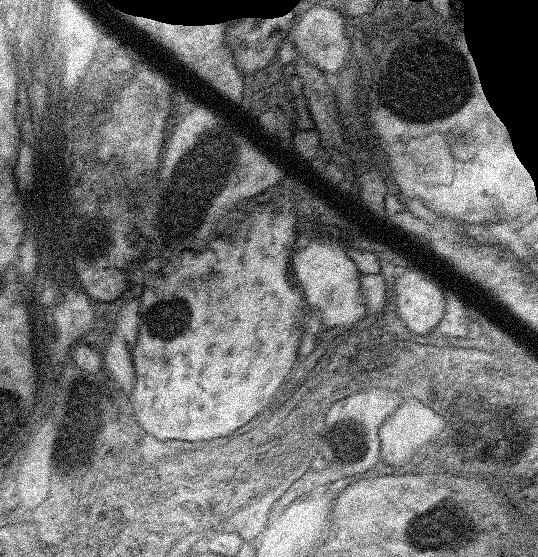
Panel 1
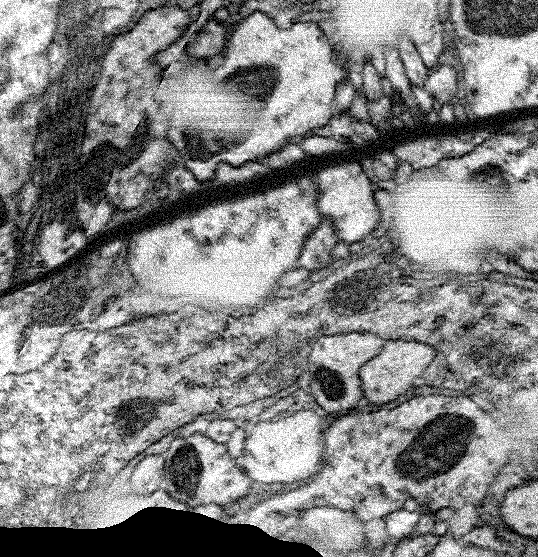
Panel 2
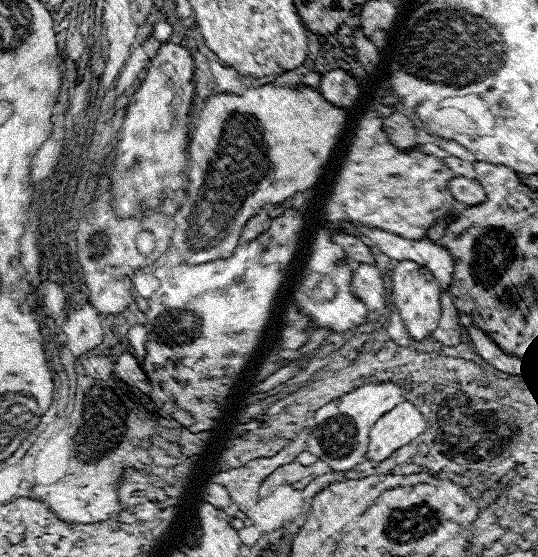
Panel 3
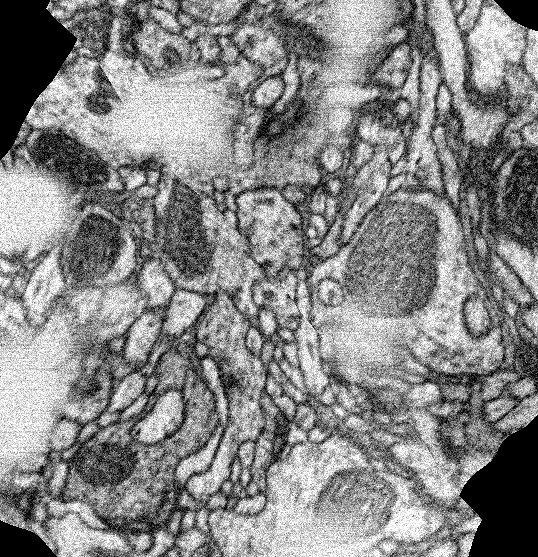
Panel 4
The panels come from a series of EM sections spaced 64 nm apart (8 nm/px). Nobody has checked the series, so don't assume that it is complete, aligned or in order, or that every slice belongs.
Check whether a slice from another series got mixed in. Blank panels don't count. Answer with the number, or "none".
4

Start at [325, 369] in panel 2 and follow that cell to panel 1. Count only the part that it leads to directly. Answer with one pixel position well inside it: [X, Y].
[350, 432]

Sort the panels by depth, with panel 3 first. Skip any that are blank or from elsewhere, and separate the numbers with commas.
3, 1, 2

